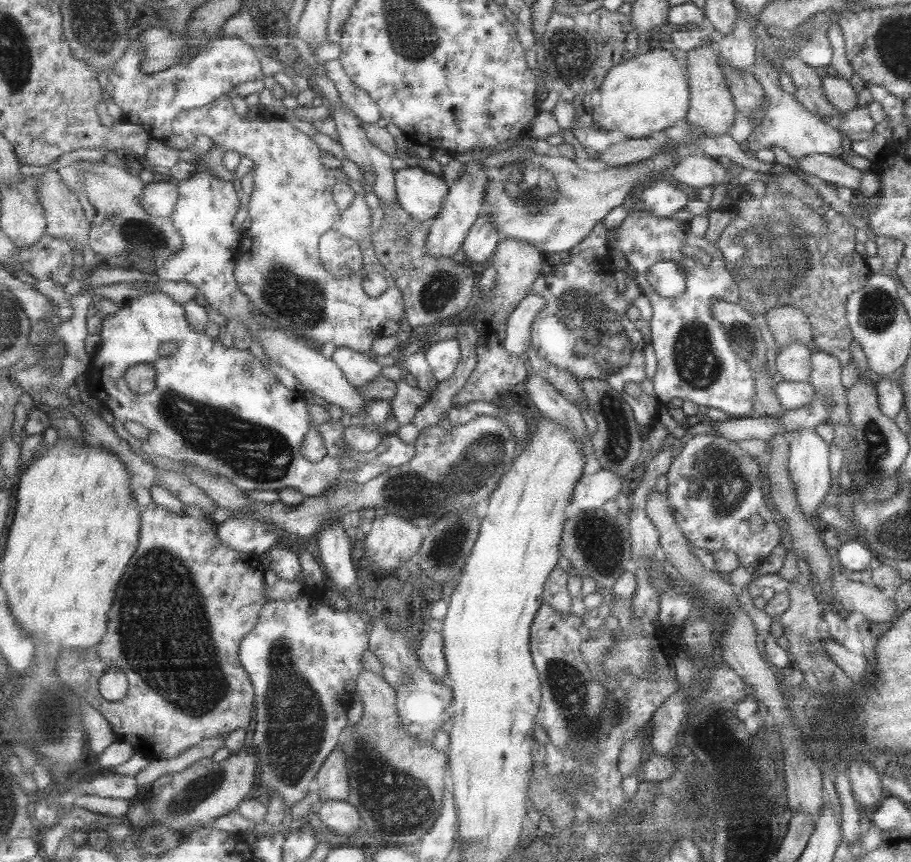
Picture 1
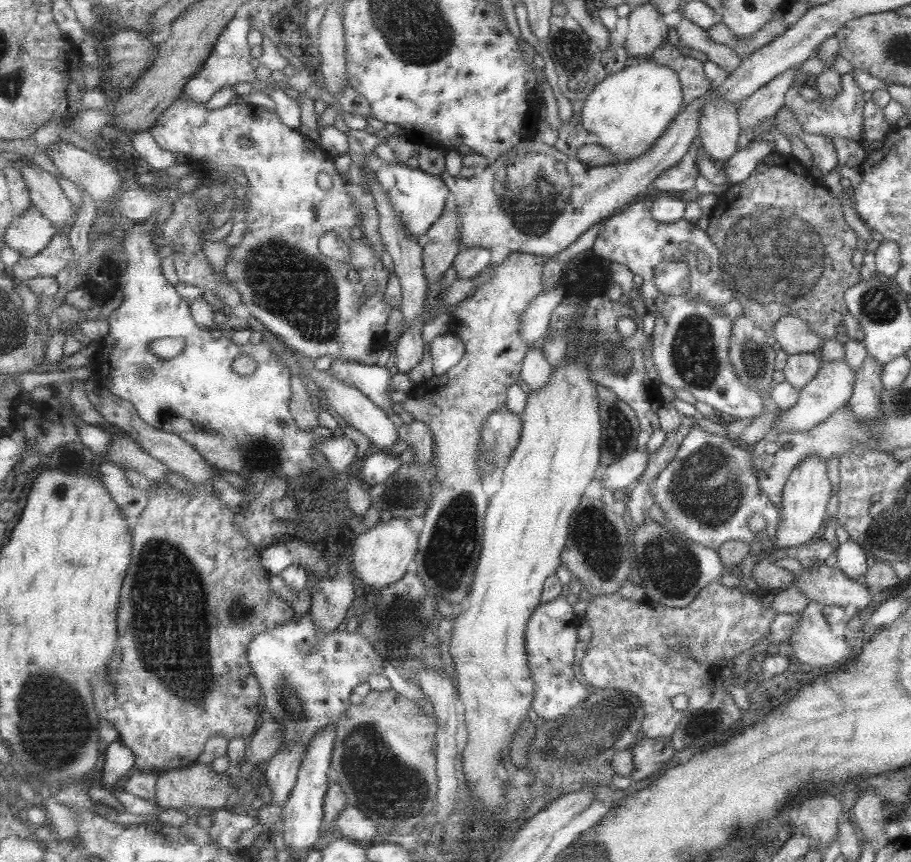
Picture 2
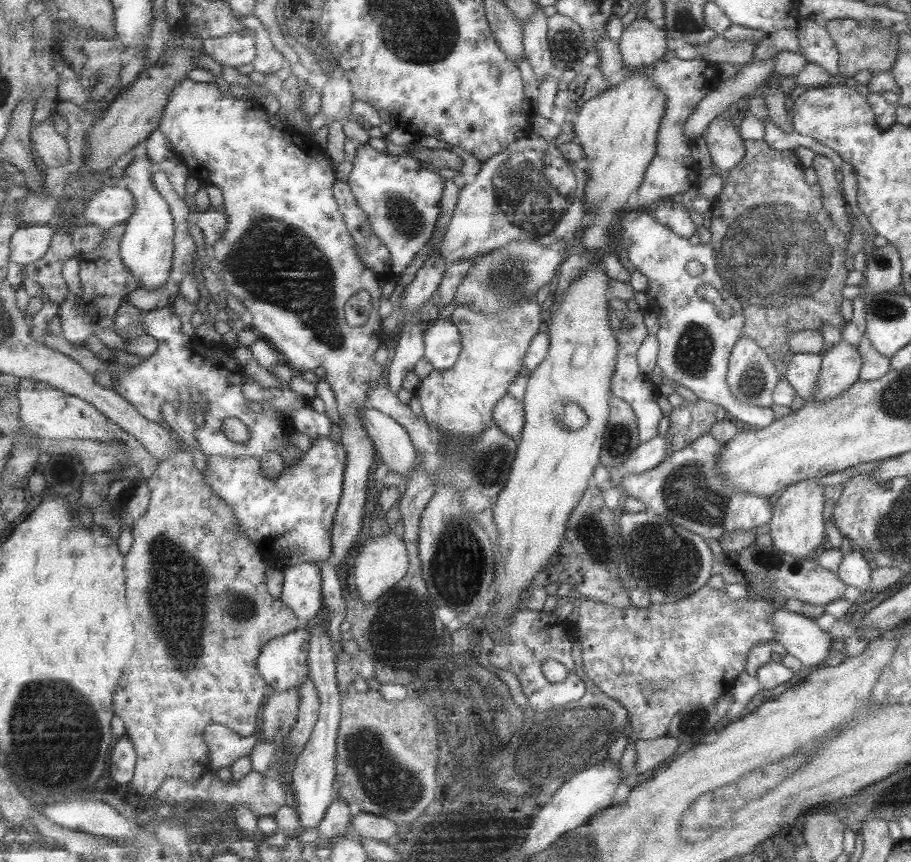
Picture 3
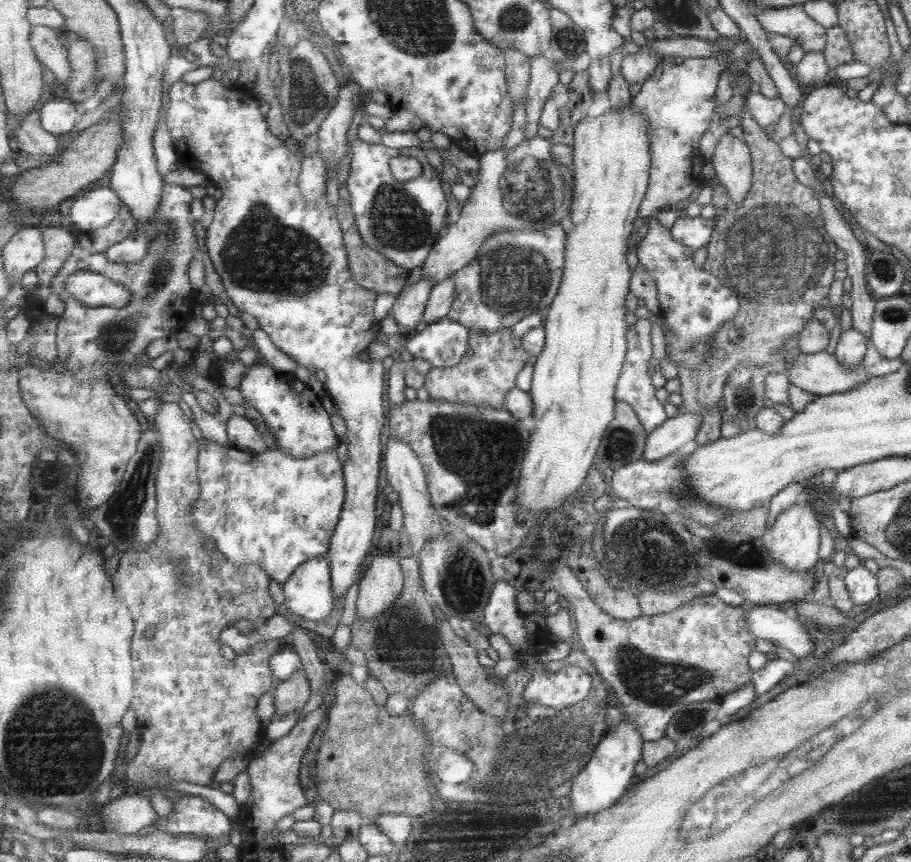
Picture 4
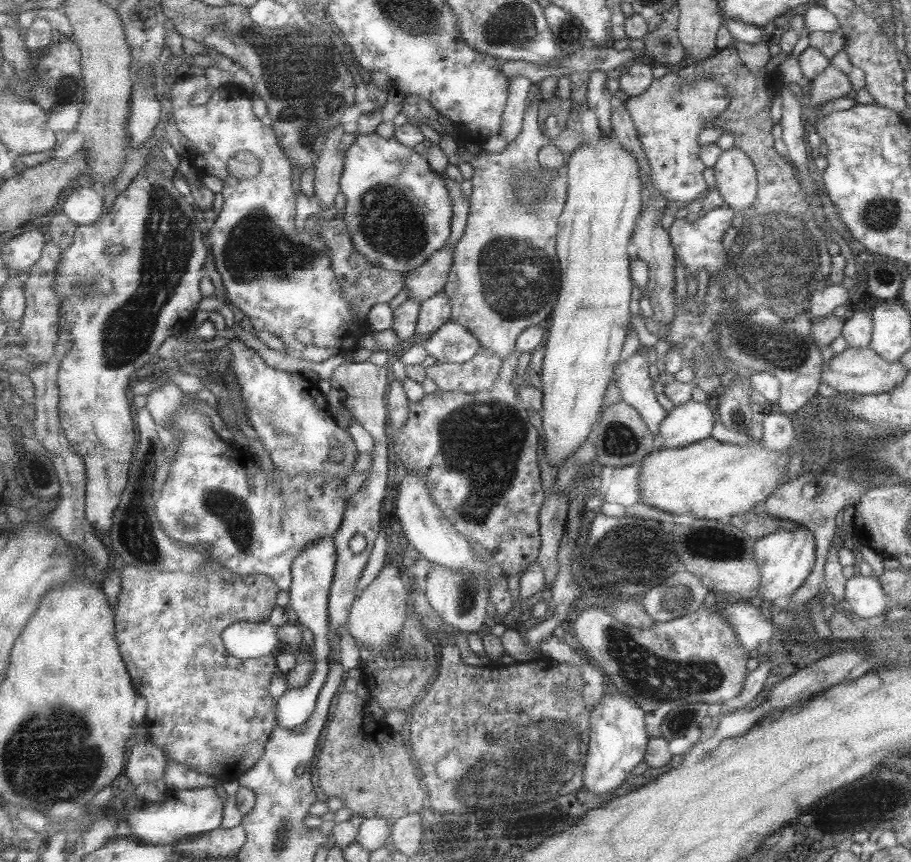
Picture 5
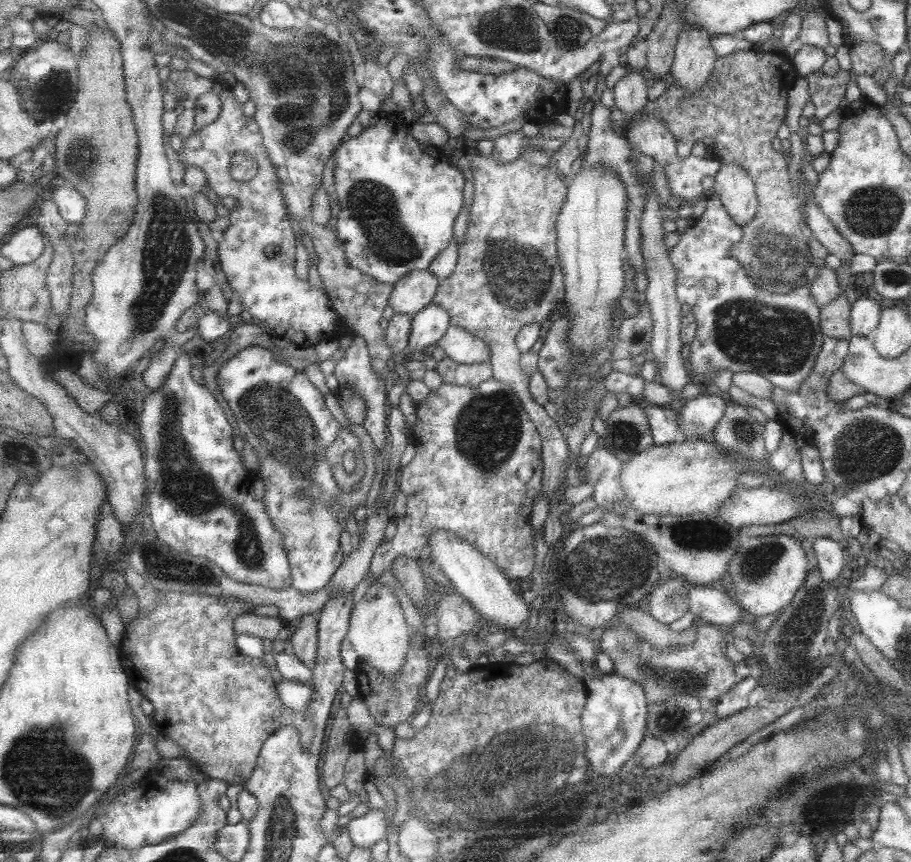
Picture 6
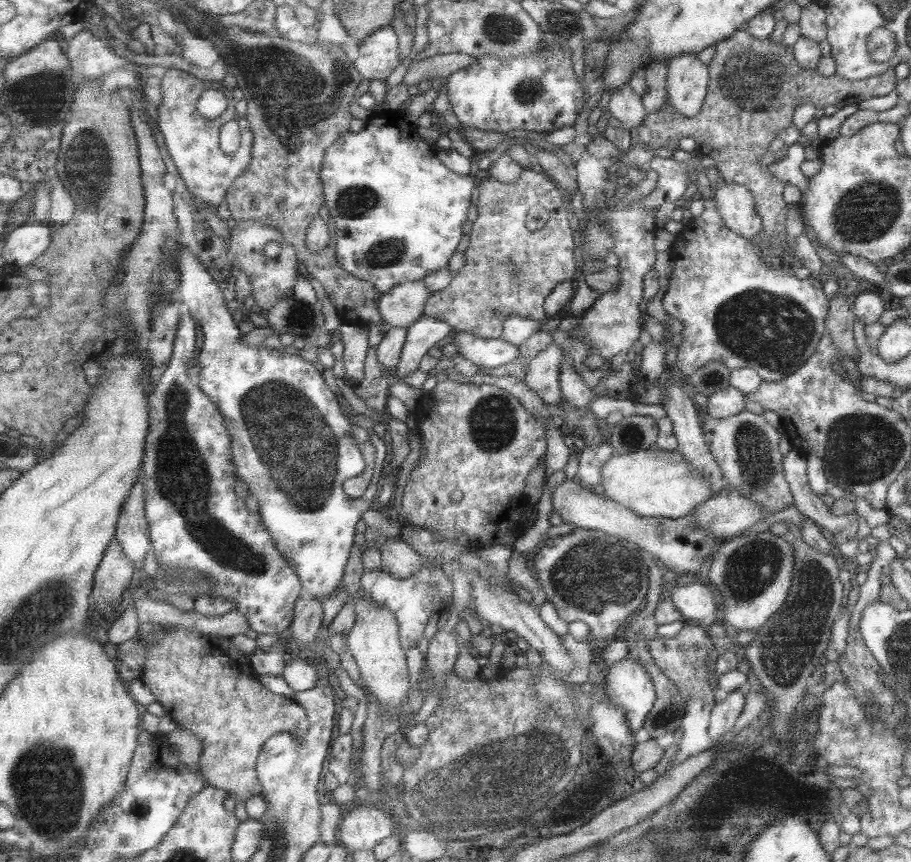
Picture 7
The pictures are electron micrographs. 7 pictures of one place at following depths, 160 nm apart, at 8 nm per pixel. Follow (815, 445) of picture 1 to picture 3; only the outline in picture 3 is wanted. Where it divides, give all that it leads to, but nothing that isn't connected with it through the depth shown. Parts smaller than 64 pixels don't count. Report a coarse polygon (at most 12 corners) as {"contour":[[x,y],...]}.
{"contour":[[804,478],[779,491],[772,547],[810,558],[823,542],[822,486]]}

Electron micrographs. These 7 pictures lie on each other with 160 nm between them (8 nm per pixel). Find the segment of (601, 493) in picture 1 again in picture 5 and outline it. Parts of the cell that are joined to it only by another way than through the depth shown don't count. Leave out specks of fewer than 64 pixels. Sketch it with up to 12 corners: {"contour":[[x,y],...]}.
{"contour":[[690,401],[662,422],[657,449],[711,436],[715,410]]}

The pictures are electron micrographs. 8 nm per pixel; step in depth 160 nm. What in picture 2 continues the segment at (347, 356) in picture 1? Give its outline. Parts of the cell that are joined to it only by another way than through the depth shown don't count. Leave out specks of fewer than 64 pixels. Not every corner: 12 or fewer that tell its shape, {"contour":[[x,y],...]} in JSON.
{"contour":[[332,362],[335,379],[392,412],[391,365]]}

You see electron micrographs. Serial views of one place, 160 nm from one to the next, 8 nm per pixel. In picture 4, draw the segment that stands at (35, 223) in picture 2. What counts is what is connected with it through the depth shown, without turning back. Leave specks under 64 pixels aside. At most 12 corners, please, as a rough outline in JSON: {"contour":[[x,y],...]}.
{"contour":[[26,226],[1,250],[10,282],[45,258],[43,229]]}

